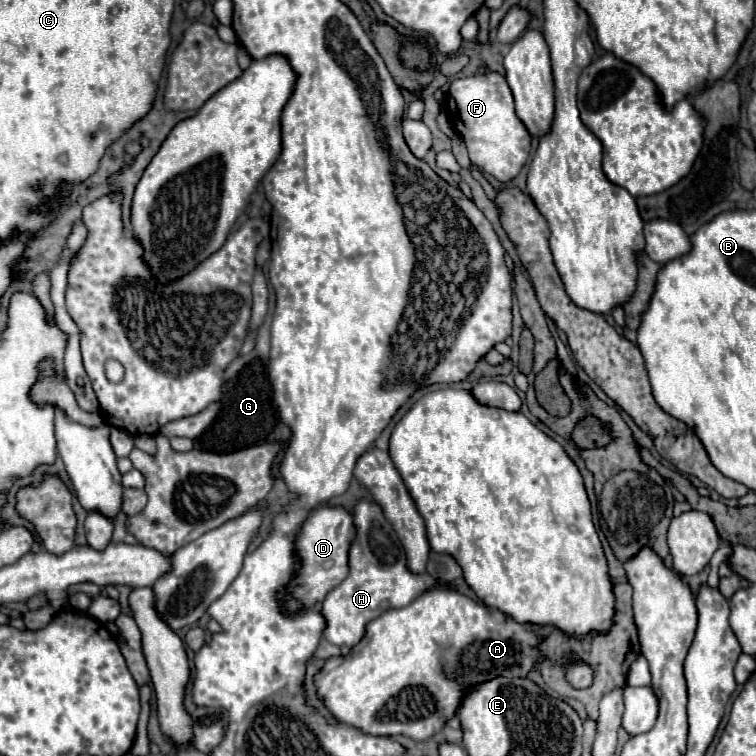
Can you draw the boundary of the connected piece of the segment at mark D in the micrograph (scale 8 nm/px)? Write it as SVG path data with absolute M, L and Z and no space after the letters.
M319 506L303 524L297 534L297 556L301 558L301 570L293 578L289 592L299 600L301 606L311 608L321 604L329 590L339 586L349 574L349 548L355 538L355 522L351 512L343 506Z

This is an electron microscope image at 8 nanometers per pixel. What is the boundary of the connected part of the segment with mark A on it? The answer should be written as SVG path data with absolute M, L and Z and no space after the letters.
M429 590L415 598L409 606L393 608L367 624L365 638L353 646L351 654L327 658L317 674L317 692L325 694L325 706L331 714L361 728L367 734L407 736L425 742L443 730L445 722L453 718L469 688L489 682L497 676L527 678L537 664L545 660L539 650L541 626L519 624L511 616L479 604L477 600L453 590Z

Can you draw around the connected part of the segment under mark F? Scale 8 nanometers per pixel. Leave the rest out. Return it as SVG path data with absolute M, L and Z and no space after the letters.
M483 72L451 82L447 94L447 116L457 134L465 140L471 162L501 184L511 182L531 154L531 136L515 114L513 94L505 76Z

